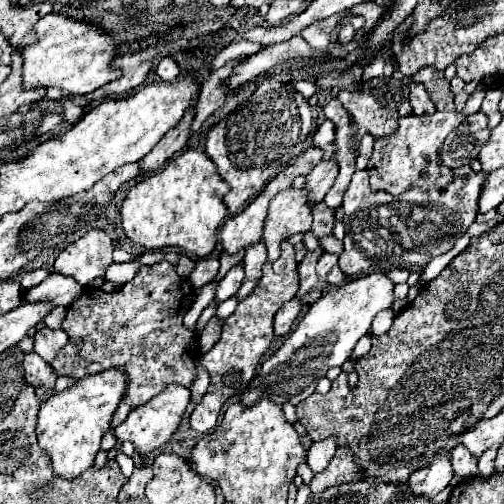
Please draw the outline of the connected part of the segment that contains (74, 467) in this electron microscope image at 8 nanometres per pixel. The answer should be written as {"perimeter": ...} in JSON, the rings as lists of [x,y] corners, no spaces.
{"perimeter":[[[110,368],[96,376],[76,380],[76,384],[64,392],[54,394],[42,402],[38,412],[36,436],[38,444],[50,456],[52,470],[56,476],[72,480],[94,464],[94,456],[100,450],[100,440],[110,428],[112,414],[126,390],[126,376],[118,368]]]}

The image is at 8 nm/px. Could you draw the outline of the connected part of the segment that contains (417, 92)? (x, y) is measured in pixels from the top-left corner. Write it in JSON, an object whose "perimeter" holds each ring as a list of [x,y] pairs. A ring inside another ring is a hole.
{"perimeter":[[[410,80],[408,82],[408,88],[410,88],[410,104],[414,108],[414,114],[424,114],[424,112],[436,112],[426,88],[420,84],[420,82],[414,82]]]}

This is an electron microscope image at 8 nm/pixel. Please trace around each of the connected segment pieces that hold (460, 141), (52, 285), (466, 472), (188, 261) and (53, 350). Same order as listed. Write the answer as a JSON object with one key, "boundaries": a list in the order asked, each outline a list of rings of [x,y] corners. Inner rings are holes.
{"boundaries":[[[[476,112],[468,116],[456,130],[452,130],[440,150],[442,164],[452,170],[470,164],[490,134],[490,130],[486,132],[486,124],[486,116],[482,112]]],[[[52,272],[44,282],[26,290],[24,300],[26,302],[52,300],[56,306],[70,306],[82,292],[84,292],[84,286],[78,286],[74,278],[66,278]]],[[[458,444],[454,450],[452,450],[452,468],[458,476],[466,478],[466,476],[474,476],[476,474],[476,458],[462,446]]],[[[178,254],[178,264],[174,266],[176,268],[176,274],[178,276],[184,276],[184,278],[188,278],[190,276],[190,272],[192,272],[192,268],[194,268],[194,260],[190,258],[190,256],[186,256],[186,254]]],[[[38,328],[38,332],[34,334],[34,352],[40,354],[42,358],[46,358],[46,362],[52,362],[54,356],[58,354],[58,350],[62,350],[62,346],[66,346],[68,336],[62,330],[48,330],[48,328]]]]}

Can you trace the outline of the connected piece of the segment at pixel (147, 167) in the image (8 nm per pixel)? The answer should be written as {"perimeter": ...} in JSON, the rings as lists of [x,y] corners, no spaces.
{"perimeter":[[[192,104],[186,110],[186,114],[182,116],[182,120],[178,122],[178,126],[168,130],[168,134],[152,148],[152,152],[140,160],[142,172],[154,172],[154,170],[162,168],[166,164],[166,160],[170,160],[174,154],[178,154],[184,148],[184,144],[188,142],[188,136],[190,136],[194,110],[196,110],[196,104]]]}

